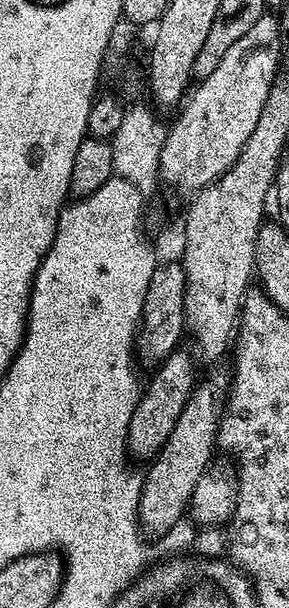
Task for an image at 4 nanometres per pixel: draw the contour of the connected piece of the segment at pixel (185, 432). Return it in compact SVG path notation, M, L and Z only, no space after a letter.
M216 371L208 380L197 382L192 396L182 409L182 417L174 425L166 445L151 460L149 471L144 478L144 489L140 494L140 525L145 532L168 535L172 526L185 518L188 502L194 493L194 485L209 470L212 451L217 450L216 434L220 428L222 408L230 390L227 374Z

